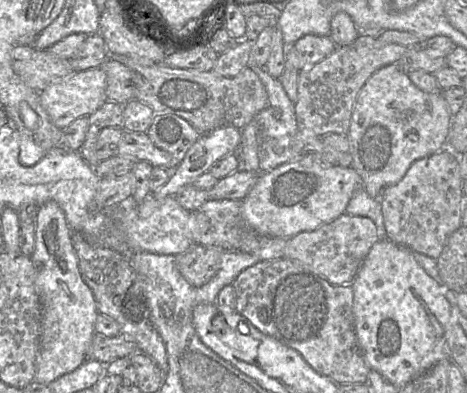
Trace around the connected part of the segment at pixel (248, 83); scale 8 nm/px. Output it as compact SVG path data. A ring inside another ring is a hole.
M111 54L108 59L116 60L133 73L135 99L150 106L155 113L174 114L189 122L200 134L209 133L224 125L231 125L243 129L255 116L267 107L268 94L264 84L251 67L245 67L238 75L232 78L223 77L213 71L196 69L171 68L163 63L153 66L141 66L126 56Z

